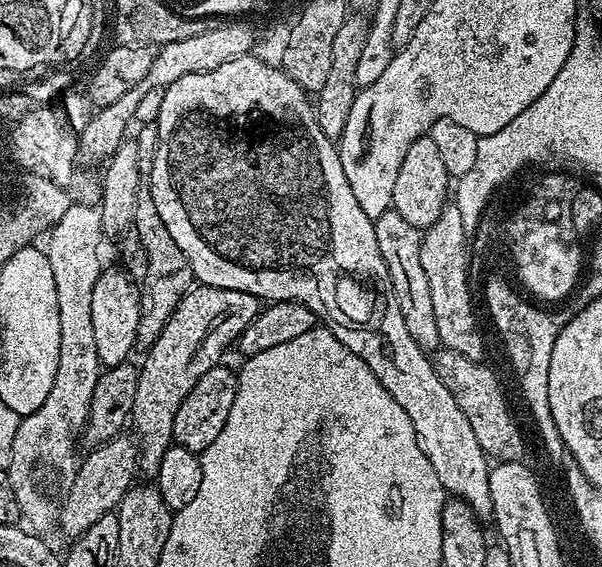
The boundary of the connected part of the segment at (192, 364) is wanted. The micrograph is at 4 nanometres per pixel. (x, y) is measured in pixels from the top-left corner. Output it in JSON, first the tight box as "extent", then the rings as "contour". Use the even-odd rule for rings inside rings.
{"extent":[129,284,260,474],"contour":[[[195,284],[178,302],[173,315],[162,329],[162,334],[152,342],[146,353],[146,358],[140,361],[138,382],[136,383],[136,403],[130,412],[129,424],[134,425],[133,436],[138,447],[138,468],[144,474],[157,474],[160,459],[164,459],[164,451],[168,451],[174,435],[176,411],[180,411],[180,403],[188,399],[188,391],[196,387],[200,375],[212,367],[216,367],[223,360],[226,348],[237,342],[239,335],[256,319],[260,308],[260,298],[248,295],[248,291],[232,291],[226,287],[212,287],[211,285]]]}

